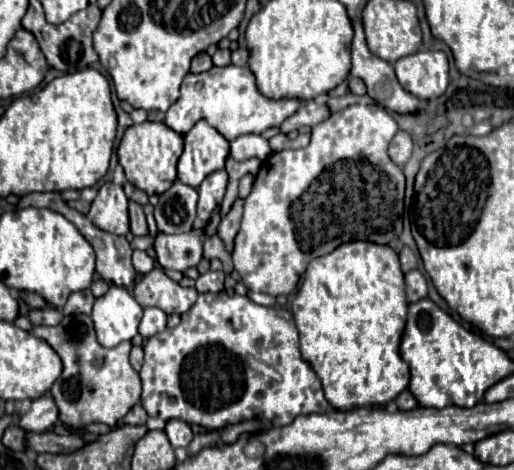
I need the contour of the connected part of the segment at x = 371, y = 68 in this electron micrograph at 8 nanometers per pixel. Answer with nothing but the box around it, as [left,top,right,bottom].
[350,18,420,112]

